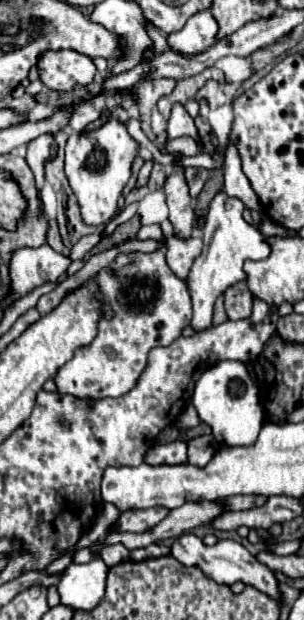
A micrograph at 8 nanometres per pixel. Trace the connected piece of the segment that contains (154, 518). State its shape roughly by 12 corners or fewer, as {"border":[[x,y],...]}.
{"border":[[168,508],[122,512],[116,532],[146,532]]}

